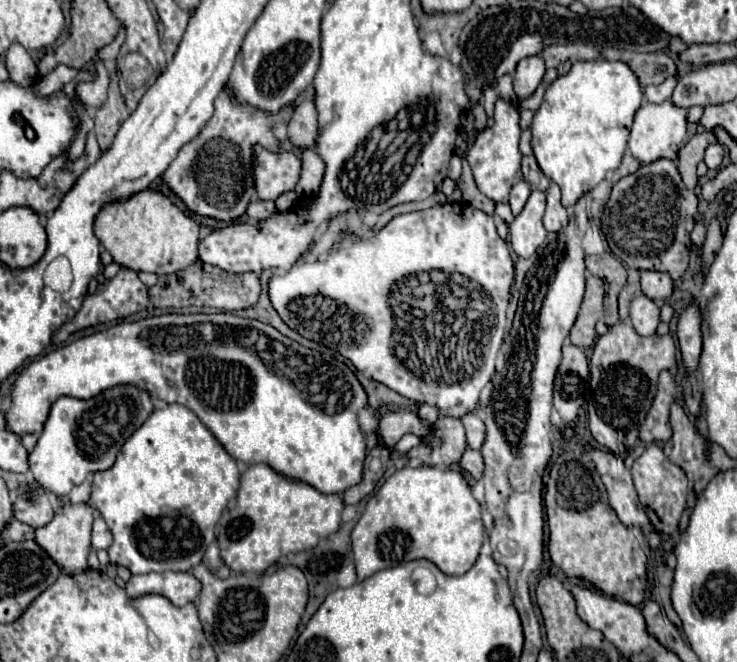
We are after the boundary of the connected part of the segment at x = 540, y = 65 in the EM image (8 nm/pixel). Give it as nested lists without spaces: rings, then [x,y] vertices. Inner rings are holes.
[[[530,56],[520,60],[514,74],[514,92],[518,94],[520,100],[526,100],[534,94],[534,90],[544,78],[544,72],[546,72],[546,66],[544,66],[544,60],[540,60],[540,56]]]

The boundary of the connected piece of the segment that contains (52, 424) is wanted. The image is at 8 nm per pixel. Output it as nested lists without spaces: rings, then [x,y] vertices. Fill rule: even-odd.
[[[116,386],[90,400],[58,398],[44,424],[38,444],[28,456],[34,480],[56,496],[68,496],[70,490],[86,480],[86,474],[108,470],[118,450],[152,412],[150,394],[136,386]]]

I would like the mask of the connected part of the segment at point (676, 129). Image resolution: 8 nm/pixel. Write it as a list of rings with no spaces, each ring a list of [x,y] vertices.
[[[670,100],[662,104],[650,104],[644,102],[642,108],[634,116],[630,140],[628,140],[628,150],[640,164],[652,164],[660,158],[670,158],[678,160],[678,150],[686,142],[686,108],[676,108]]]

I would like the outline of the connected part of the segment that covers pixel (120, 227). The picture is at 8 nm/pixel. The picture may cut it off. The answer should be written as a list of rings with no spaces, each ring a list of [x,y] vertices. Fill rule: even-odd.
[[[156,190],[138,192],[126,202],[106,204],[94,222],[94,234],[100,240],[100,244],[112,254],[112,260],[116,264],[134,272],[152,272],[158,276],[172,274],[188,268],[188,264],[194,264],[198,260],[198,224]]]

